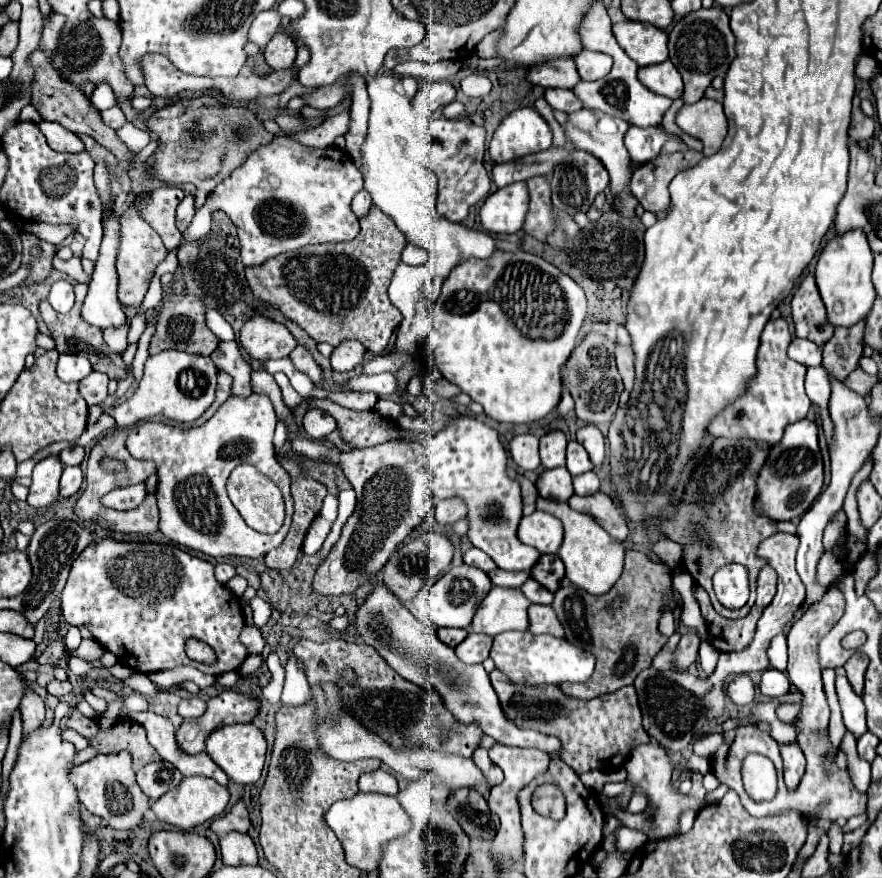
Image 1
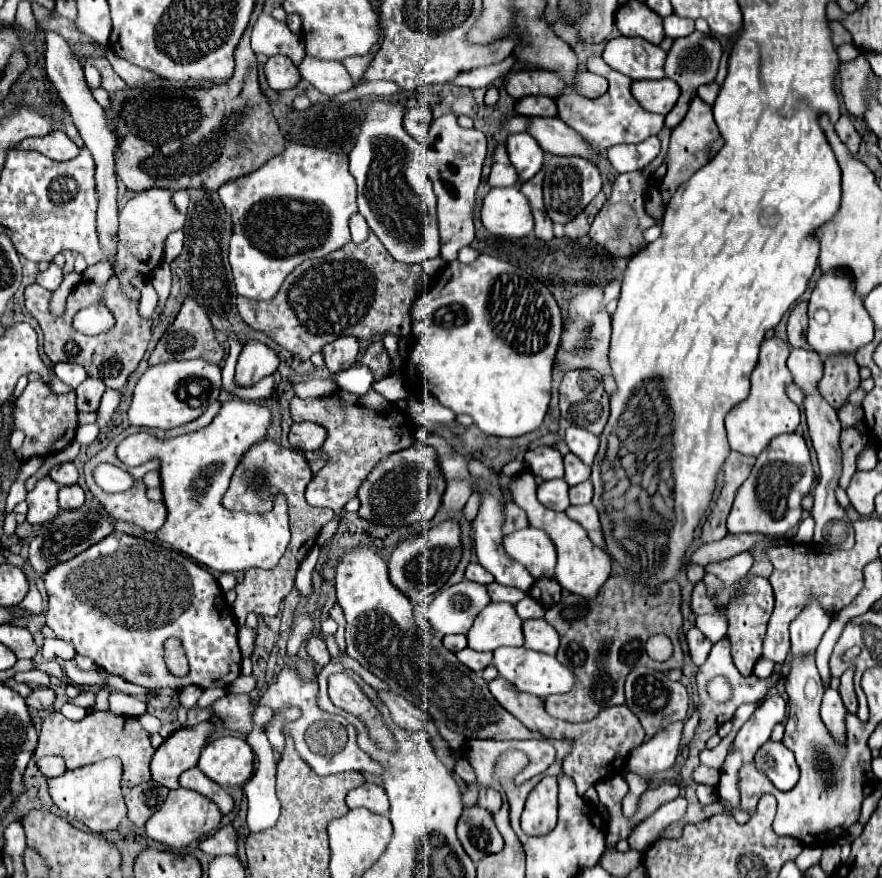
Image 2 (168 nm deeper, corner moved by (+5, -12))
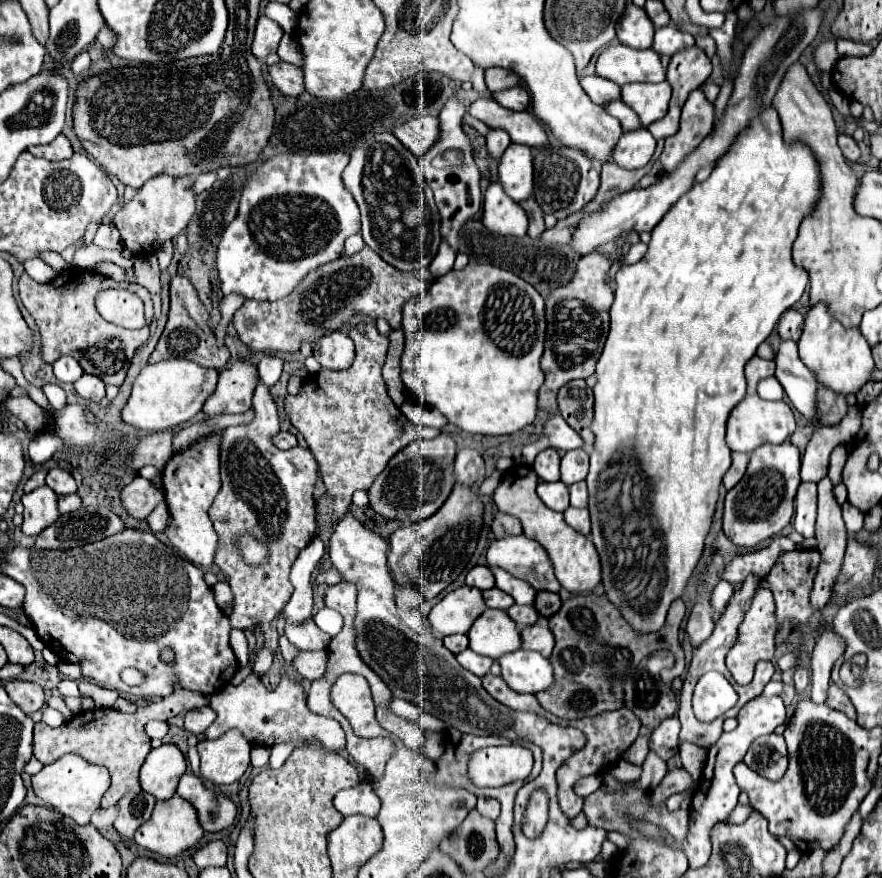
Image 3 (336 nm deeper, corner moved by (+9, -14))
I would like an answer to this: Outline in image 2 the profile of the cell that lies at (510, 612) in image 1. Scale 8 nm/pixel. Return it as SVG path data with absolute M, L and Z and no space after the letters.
M487 604L475 618L467 640L473 650L495 650L501 646L523 646L521 618L509 604Z

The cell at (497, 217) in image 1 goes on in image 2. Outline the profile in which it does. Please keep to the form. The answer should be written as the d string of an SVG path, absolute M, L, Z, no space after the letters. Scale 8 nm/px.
M517 186L491 188L481 208L483 226L497 236L523 238L533 230L533 214Z

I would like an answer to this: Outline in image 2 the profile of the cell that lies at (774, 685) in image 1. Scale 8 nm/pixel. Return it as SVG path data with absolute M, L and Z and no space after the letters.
M769 694L769 696L765 696L765 700L761 702L761 706L759 706L759 708L753 712L753 716L741 726L741 730L737 732L737 736L735 736L735 740L733 740L733 750L727 754L727 758L725 758L723 766L721 766L721 780L719 780L719 784L717 784L717 796L719 796L719 800L729 802L735 810L739 810L737 772L739 772L739 768L741 768L743 764L747 764L747 762L753 760L755 752L769 740L773 728L783 722L783 718L785 718L785 706L787 706L787 702L785 702L779 694Z

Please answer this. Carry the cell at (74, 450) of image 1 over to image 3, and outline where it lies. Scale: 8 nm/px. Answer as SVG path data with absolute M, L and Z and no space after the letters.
M51 468L49 474L47 474L47 482L45 482L49 488L55 490L55 494L73 494L77 492L77 484L73 480L73 476L63 470L63 468Z

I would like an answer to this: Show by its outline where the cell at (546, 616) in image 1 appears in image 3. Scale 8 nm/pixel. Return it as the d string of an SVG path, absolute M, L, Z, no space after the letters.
M533 624L533 626L525 626L521 630L521 642L525 650L537 650L541 652L545 658L551 656L553 650L553 634L547 626L541 624Z

